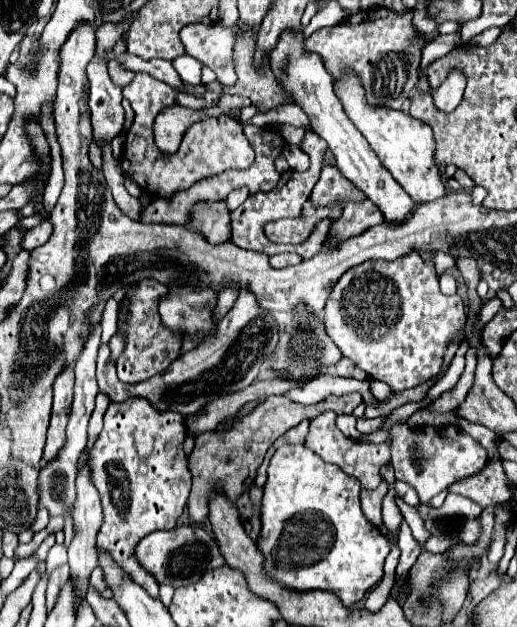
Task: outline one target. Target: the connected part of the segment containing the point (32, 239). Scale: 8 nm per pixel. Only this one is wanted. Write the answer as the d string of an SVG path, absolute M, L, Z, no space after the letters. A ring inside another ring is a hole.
M43 220L43 224L27 230L27 232L25 232L25 238L21 240L21 248L23 248L23 250L33 250L33 248L45 244L45 240L47 240L49 234L51 234L51 228L49 228L49 226L51 226L49 220Z

